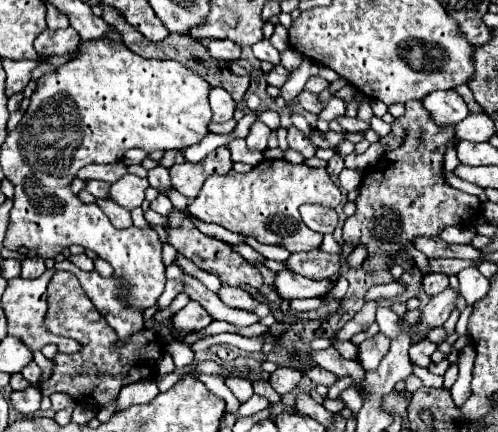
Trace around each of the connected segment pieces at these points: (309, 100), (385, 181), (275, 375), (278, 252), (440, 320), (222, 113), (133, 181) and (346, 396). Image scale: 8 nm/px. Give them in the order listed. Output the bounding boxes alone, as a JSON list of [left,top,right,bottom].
[[296,90,324,114],[342,100,482,274],[270,366,302,396],[246,238,290,260],[420,286,460,326],[210,88,236,122],[108,174,148,210],[340,387,362,414]]

